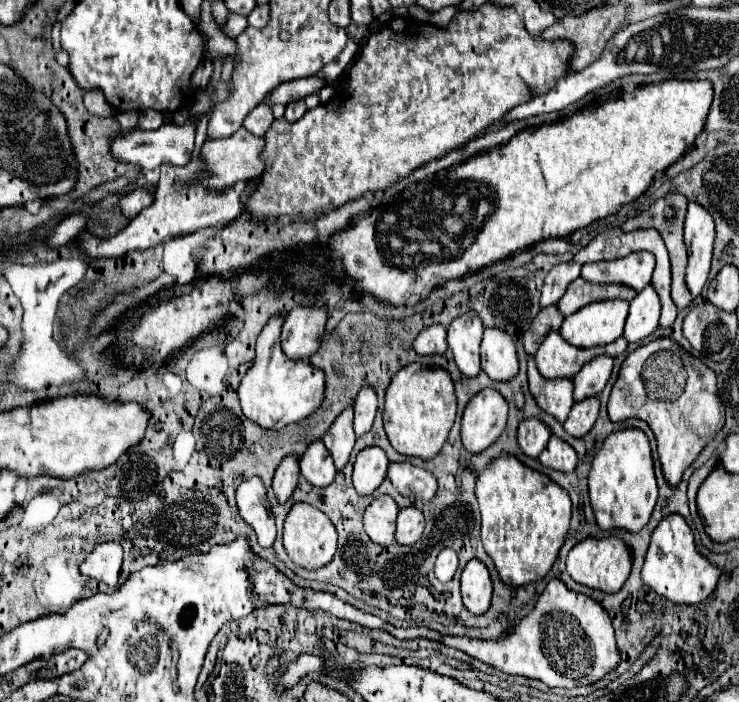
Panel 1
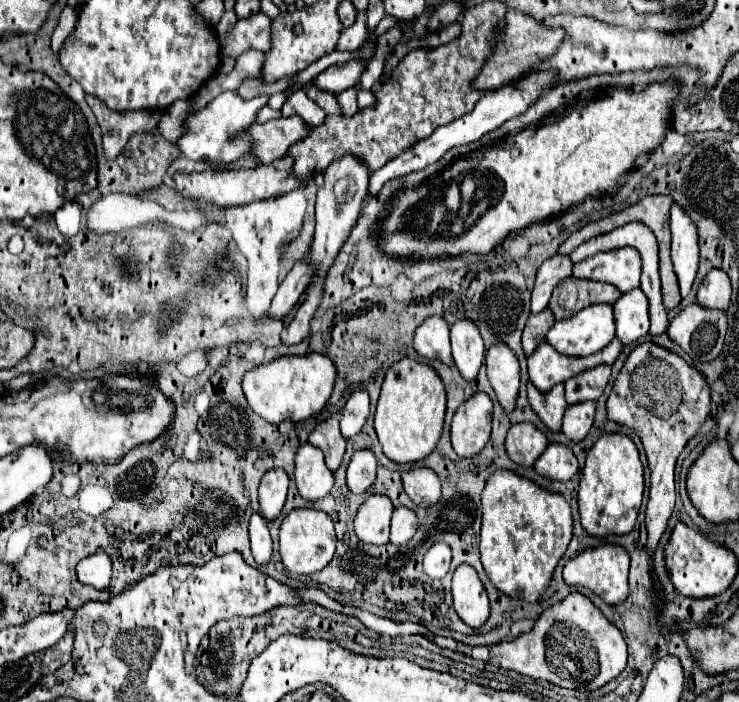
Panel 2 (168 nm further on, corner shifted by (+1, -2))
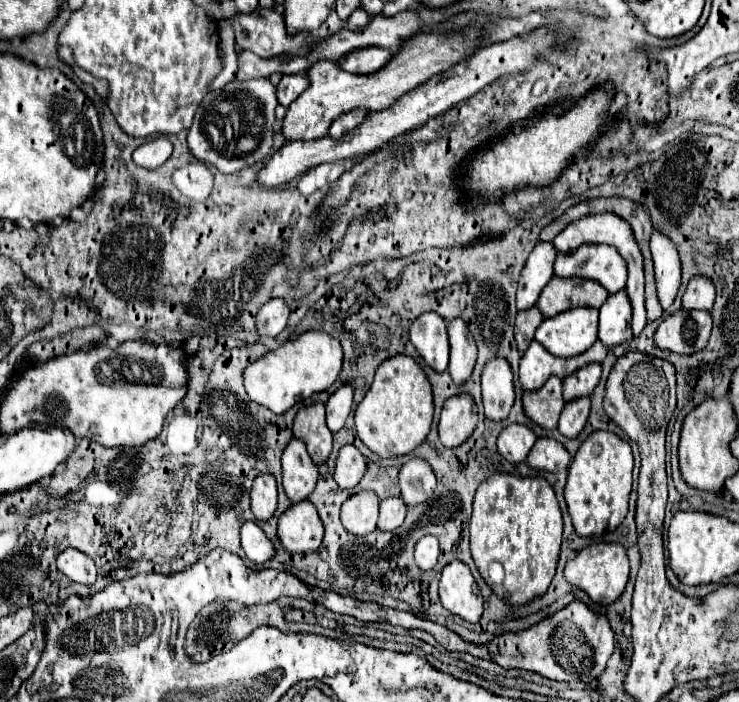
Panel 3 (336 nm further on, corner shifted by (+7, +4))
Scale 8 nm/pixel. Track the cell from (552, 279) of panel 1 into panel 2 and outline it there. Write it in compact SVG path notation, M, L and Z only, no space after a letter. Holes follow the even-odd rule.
M555 255L551 259L547 259L535 279L535 287L531 293L531 311L533 313L541 313L551 299L553 289L567 277L571 277L571 269L573 263L567 255Z

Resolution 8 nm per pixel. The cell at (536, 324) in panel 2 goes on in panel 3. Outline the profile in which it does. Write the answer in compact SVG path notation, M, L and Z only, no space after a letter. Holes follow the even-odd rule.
M531 307L527 311L519 311L517 313L517 321L515 321L515 341L517 341L517 347L521 349L521 353L533 341L533 333L541 325L541 321L543 321L543 315L541 315L541 311L537 307Z

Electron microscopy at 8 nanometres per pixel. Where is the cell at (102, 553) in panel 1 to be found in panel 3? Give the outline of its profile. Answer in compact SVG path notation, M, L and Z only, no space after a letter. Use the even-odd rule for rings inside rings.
M65 549L57 555L57 569L73 583L93 585L95 583L95 563L91 557L77 549Z

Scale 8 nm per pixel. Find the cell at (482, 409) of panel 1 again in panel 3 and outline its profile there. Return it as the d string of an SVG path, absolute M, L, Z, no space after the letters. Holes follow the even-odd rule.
M467 393L449 397L439 417L439 439L445 447L459 447L469 439L477 425L475 403Z

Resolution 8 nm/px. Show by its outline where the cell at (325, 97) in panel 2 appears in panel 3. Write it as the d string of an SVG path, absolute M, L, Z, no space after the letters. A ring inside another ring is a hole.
M473 25L473 27L469 27L469 29L463 31L463 33L445 33L445 35L441 35L441 33L429 33L429 35L415 35L415 37L411 37L409 41L403 43L403 47L395 53L393 61L389 61L389 65L385 65L385 69L379 69L379 71L369 73L369 75L351 75L351 73L343 71L343 69L339 67L339 63L333 61L333 59L323 59L323 61L315 63L315 65L307 71L307 77L309 77L309 81L311 81L309 89L289 107L289 111L287 111L285 119L283 119L283 127L281 127L283 135L285 135L289 141L295 141L295 139L317 139L317 137L323 137L323 135L327 133L329 125L333 123L333 117L337 117L337 115L341 115L341 113L345 113L345 111L349 111L349 109L353 109L353 107L357 107L357 105L369 105L369 109L373 109L373 111L387 109L389 105L393 105L393 101L397 101L397 97L403 97L407 91L415 89L419 83L423 83L423 81L427 81L429 77L433 77L433 75L437 75L437 73L443 73L443 71L447 71L449 67L453 67L455 63L459 63L459 61L471 57L471 55L479 49L479 45L477 45L479 31L481 31L481 27Z

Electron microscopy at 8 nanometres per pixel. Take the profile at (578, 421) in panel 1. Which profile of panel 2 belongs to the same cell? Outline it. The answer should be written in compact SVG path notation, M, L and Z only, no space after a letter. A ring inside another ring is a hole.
M583 401L583 403L575 403L575 405L567 407L561 431L571 441L583 441L591 429L591 425L593 425L595 407L597 407L595 401Z

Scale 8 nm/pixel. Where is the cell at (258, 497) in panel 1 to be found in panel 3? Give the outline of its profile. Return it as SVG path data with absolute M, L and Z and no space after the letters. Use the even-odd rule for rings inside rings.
M247 521L241 527L241 547L245 555L259 565L263 565L275 555L275 545L267 539L263 529L253 521Z

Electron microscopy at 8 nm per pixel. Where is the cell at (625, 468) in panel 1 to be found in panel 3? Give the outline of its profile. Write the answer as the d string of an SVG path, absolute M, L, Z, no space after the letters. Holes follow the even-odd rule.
M593 431L569 465L569 477L565 483L565 501L573 521L573 529L581 537L597 537L613 531L627 515L631 493L633 453L627 441L609 431Z

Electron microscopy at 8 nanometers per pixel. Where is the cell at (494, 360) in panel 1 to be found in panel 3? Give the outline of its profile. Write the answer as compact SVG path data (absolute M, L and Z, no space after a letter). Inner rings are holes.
M493 359L485 365L481 375L481 397L487 419L501 421L509 415L515 393L513 373L505 359Z

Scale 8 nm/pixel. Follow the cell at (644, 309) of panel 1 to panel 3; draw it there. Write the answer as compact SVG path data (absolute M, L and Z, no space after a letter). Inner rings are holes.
M625 291L609 295L599 309L599 341L605 347L615 347L625 341L631 341L633 333L629 333L629 317L631 305L629 299L625 299Z

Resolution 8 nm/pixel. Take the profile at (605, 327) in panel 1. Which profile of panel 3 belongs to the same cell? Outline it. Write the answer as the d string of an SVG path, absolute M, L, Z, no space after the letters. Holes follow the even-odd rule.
M575 307L559 313L537 327L535 339L551 355L575 357L597 341L597 313L593 307Z

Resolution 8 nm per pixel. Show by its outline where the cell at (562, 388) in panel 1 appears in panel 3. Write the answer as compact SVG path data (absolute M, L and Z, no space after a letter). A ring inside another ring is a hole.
M551 377L539 391L523 393L525 415L543 429L557 429L557 419L565 401L561 397L561 379Z

